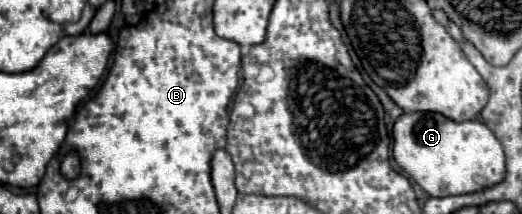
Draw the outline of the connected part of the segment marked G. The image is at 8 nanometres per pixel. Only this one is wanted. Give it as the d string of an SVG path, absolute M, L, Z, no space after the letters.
M404 112L392 128L394 160L430 196L458 196L490 188L504 180L504 150L480 120L454 122L436 112Z

